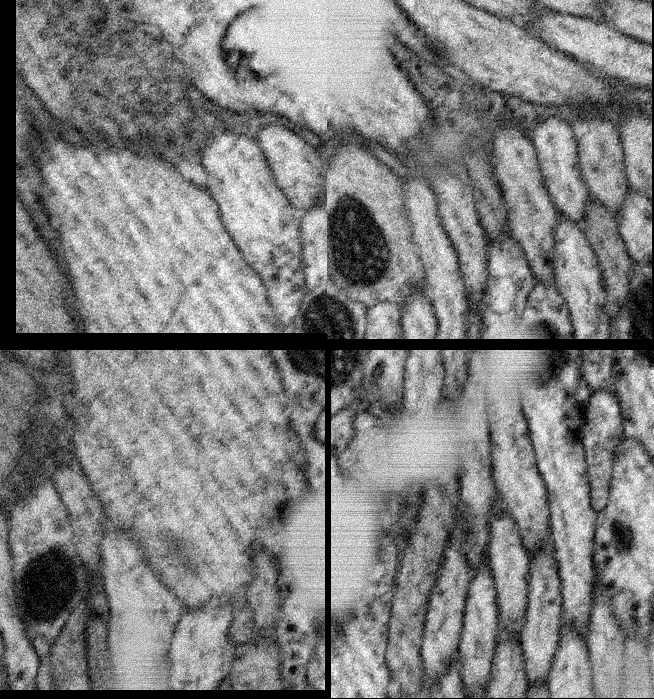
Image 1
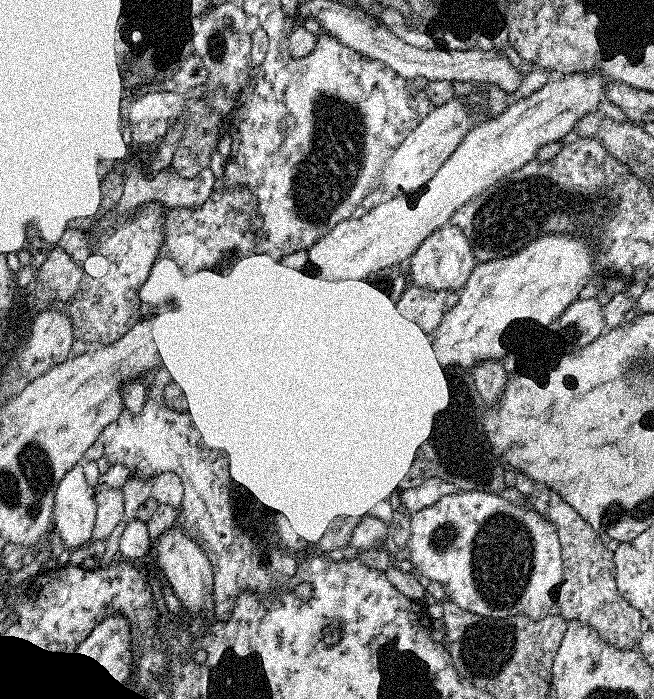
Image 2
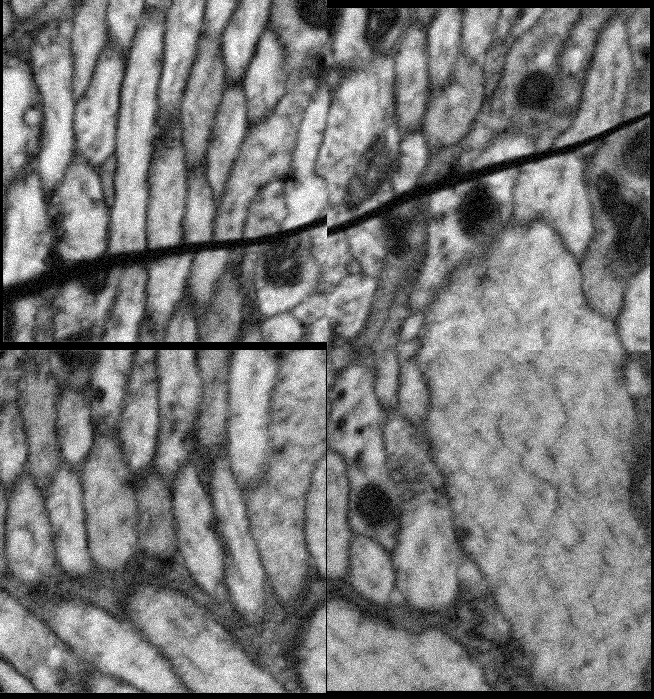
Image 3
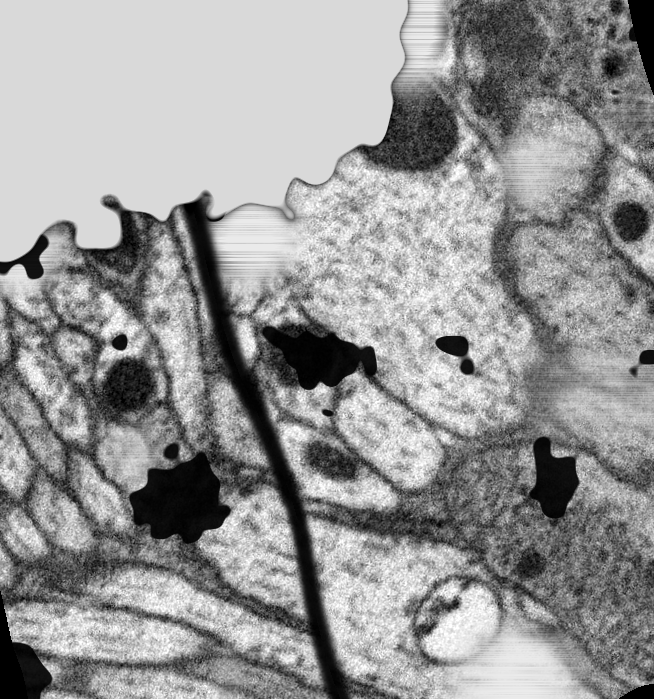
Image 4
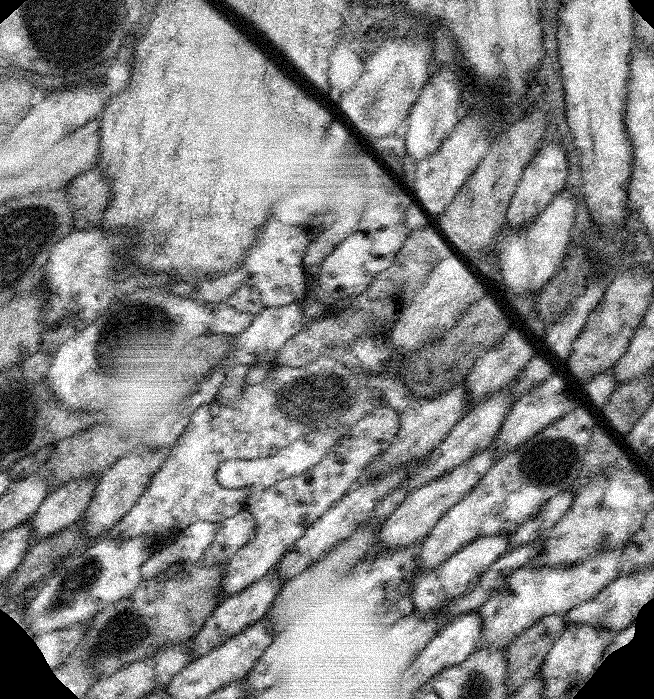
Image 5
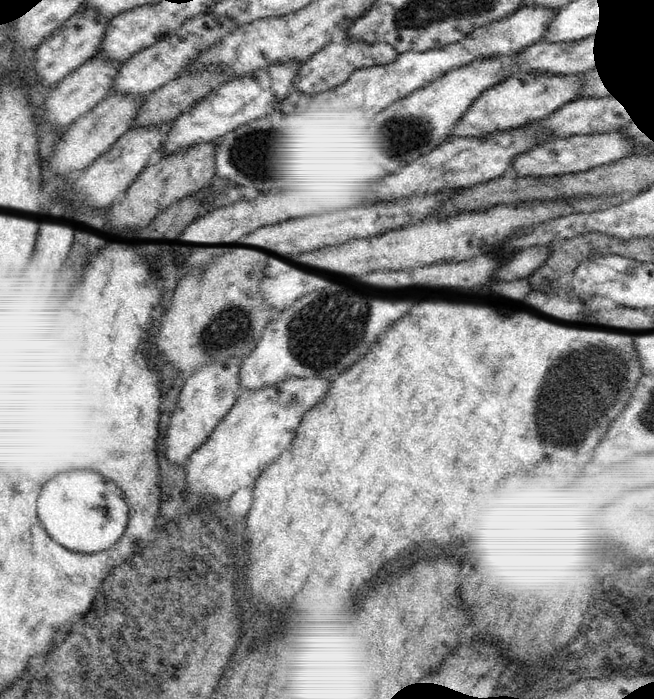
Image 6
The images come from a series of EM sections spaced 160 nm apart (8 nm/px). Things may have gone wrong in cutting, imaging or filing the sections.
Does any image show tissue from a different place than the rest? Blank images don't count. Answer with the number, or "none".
2

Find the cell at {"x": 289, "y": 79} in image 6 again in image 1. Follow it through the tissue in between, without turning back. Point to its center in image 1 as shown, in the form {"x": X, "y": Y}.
{"x": 578, "y": 277}

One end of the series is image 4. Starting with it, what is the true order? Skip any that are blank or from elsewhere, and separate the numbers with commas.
4, 6, 1, 3, 5

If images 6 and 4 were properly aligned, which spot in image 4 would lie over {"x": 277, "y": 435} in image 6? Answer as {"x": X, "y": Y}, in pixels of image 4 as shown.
{"x": 409, "y": 414}

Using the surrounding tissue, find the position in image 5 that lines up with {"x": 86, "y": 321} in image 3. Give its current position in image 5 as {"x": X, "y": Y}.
{"x": 526, "y": 483}

